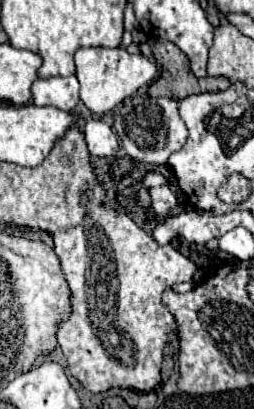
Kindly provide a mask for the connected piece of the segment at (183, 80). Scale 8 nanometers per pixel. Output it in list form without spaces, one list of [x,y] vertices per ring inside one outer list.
[[[162,40],[162,46],[164,46],[164,58],[162,58],[160,78],[148,88],[148,94],[152,98],[168,96],[174,100],[182,100],[192,94],[218,92],[230,86],[230,80],[224,76],[196,78],[190,70],[186,54],[178,46],[174,46],[168,40]]]

